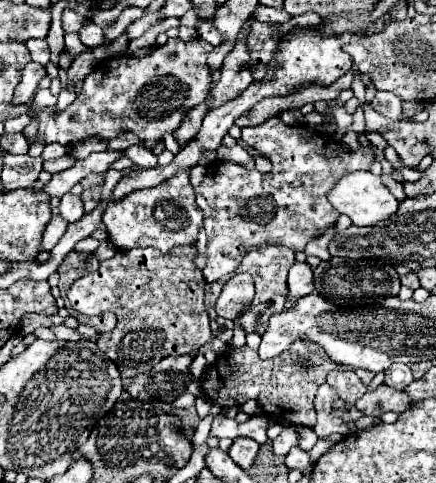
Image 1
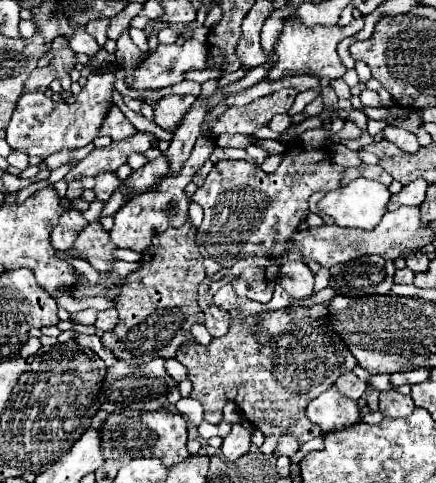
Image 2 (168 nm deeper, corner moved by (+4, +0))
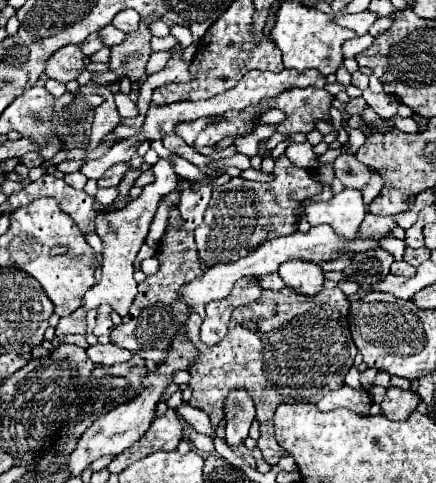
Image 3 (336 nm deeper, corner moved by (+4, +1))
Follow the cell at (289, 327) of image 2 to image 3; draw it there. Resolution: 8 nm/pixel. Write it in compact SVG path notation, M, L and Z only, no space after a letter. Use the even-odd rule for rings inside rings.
M284 288L280 292L276 290L264 290L258 302L240 306L232 312L230 320L230 330L226 338L222 338L214 346L206 346L200 340L200 327L202 318L192 313L185 324L185 330L189 340L198 350L198 358L190 364L190 382L188 386L192 388L192 398L190 406L204 410L210 416L212 428L218 428L220 420L224 419L224 400L232 390L246 390L252 396L256 396L256 412L258 412L258 422L260 422L260 438L258 438L258 448L264 454L264 460L268 464L278 464L282 448L276 442L274 436L274 410L282 402L314 402L320 400L328 390L340 388L344 384L346 372L354 364L356 356L356 346L348 330L348 300L346 294L340 288L332 290L320 290L314 296L300 296L290 288Z

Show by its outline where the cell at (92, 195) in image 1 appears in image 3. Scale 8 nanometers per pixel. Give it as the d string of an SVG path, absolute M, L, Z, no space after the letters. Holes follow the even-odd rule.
M118 164L118 166L110 166L110 170L106 170L106 174L98 180L98 186L100 188L112 188L112 186L118 186L118 182L122 180L124 172L128 170L128 164Z

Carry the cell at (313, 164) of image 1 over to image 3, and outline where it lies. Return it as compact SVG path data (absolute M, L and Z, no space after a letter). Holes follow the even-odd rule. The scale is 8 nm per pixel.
M284 154L276 160L270 182L252 182L242 176L230 178L220 188L212 190L204 222L196 228L196 246L200 260L210 268L214 264L234 262L260 246L266 240L286 236L298 230L298 208L308 196L320 194L322 184L306 168L294 166Z

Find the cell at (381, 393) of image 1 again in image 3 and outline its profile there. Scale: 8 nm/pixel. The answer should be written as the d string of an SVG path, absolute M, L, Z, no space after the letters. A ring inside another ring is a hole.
M388 388L380 404L382 414L390 420L408 418L408 414L416 410L416 406L418 406L418 394L410 390L400 390L400 388Z

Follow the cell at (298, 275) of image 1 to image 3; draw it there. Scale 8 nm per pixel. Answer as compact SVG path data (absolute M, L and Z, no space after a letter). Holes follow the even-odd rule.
M290 260L290 262L280 266L278 274L286 282L286 286L292 290L298 290L298 294L312 296L312 294L322 290L322 282L324 282L322 268L312 266L310 262Z

